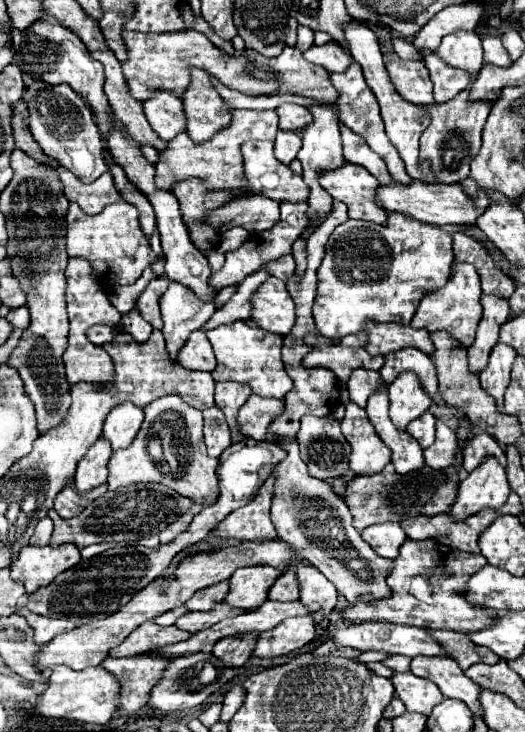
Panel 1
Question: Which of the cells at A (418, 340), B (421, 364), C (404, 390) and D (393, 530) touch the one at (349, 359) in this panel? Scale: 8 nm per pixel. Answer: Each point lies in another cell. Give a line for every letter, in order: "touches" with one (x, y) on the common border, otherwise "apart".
A: touches (372, 354)
B: touches (384, 364)
C: apart
D: apart

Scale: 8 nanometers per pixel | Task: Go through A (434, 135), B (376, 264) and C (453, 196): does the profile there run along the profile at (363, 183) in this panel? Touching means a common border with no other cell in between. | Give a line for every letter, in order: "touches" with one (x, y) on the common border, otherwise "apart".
A: apart
B: touches (371, 221)
C: touches (377, 201)

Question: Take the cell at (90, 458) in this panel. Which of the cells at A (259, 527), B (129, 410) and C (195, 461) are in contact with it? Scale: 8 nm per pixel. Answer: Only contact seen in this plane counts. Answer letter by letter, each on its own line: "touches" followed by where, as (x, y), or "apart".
A: apart
B: touches (108, 441)
C: touches (107, 467)

